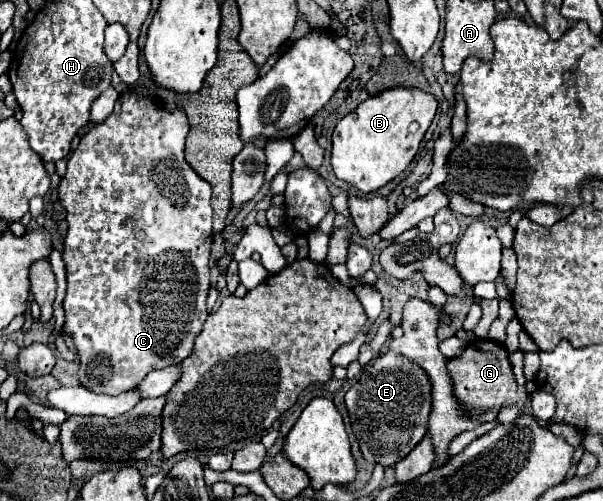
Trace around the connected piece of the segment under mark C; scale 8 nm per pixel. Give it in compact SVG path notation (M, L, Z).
M126 90L118 102L114 112L108 116L106 122L92 126L88 134L82 136L78 148L68 158L66 176L60 182L60 202L66 208L68 220L68 234L64 240L64 264L66 264L66 280L68 290L64 298L64 312L66 312L66 334L74 340L76 354L80 358L78 380L82 386L96 394L116 396L126 390L136 388L144 376L160 366L168 366L168 362L182 362L192 354L194 340L200 334L206 322L206 296L210 290L210 244L212 244L212 206L210 206L210 184L200 178L184 158L184 138L190 130L188 118L184 112L168 112L160 108L154 98L138 96L134 90Z

